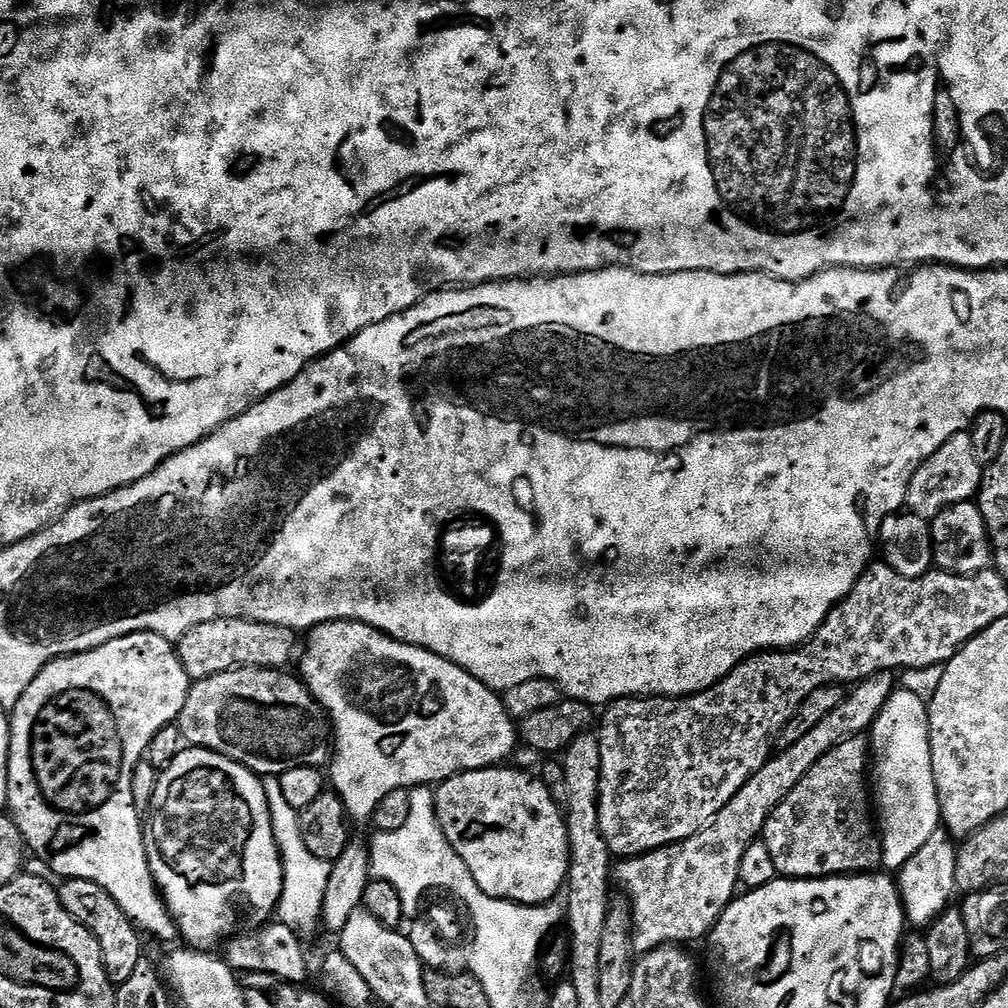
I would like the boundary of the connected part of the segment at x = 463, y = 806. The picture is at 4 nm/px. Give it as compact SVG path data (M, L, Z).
M508 767L460 772L444 781L434 792L436 822L487 896L513 900L515 904L547 904L555 901L559 892L561 895L568 879L568 821L543 780L533 773L532 777L528 772Z

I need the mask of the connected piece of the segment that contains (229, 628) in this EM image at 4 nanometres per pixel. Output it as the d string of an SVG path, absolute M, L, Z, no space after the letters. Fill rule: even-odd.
M211 620L194 626L178 641L180 662L189 681L205 680L235 668L287 669L298 652L297 633L277 624L255 624L252 620Z

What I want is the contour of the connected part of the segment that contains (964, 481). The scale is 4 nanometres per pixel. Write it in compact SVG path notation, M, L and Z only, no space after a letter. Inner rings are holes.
M967 431L954 434L916 471L908 487L907 511L931 522L946 509L971 501L979 493L981 479L982 466L974 454L971 435Z

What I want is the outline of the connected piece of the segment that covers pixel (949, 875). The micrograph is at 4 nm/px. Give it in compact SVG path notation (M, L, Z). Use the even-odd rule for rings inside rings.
M937 830L930 834L930 842L926 842L926 846L922 846L922 850L918 850L918 854L914 854L914 858L910 858L910 862L899 869L900 901L904 903L904 914L909 925L917 924L920 930L927 929L953 903L957 851L957 845L950 839L947 831Z

